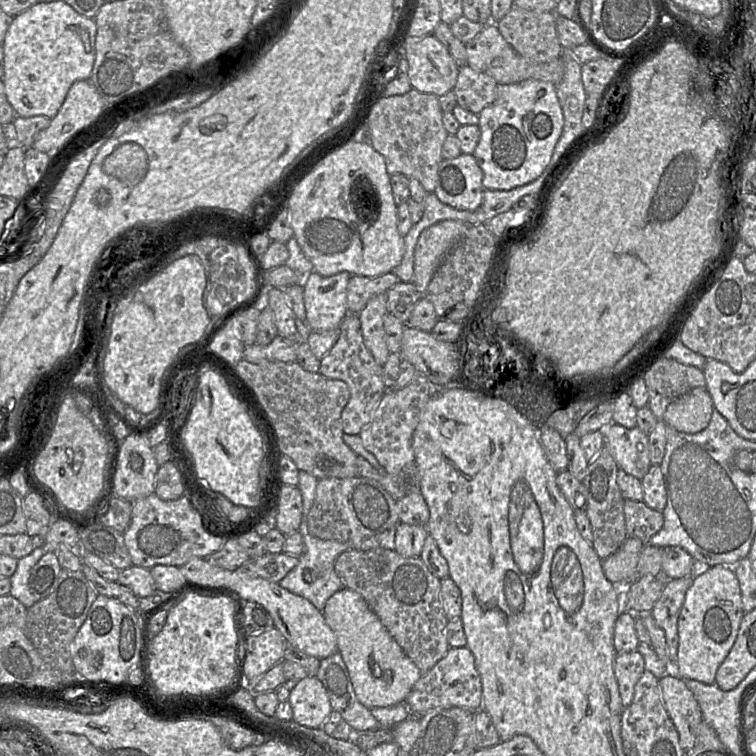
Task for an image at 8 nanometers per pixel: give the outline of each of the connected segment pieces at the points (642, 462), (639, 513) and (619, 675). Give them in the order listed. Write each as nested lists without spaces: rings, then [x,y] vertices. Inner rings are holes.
[[[612,423],[604,430],[604,437],[618,468],[641,480],[652,465],[648,435],[638,427],[628,429]]]
[[[625,500],[623,510],[627,535],[640,539],[644,544],[663,526],[662,512],[649,508],[643,500]]]
[[[639,652],[617,653],[614,660],[614,674],[624,708],[631,704],[635,685],[644,670],[644,659]]]

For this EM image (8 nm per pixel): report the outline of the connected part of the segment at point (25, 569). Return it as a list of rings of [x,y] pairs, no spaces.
[[[44,543],[44,546],[38,546],[29,555],[18,559],[16,571],[10,577],[9,595],[19,600],[26,608],[30,608],[36,603],[35,597],[29,589],[30,571],[47,552],[48,547]]]

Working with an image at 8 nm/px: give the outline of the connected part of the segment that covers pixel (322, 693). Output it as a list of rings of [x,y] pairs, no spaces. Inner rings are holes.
[[[316,676],[301,679],[291,690],[288,701],[293,721],[309,728],[321,728],[332,712],[327,692]]]

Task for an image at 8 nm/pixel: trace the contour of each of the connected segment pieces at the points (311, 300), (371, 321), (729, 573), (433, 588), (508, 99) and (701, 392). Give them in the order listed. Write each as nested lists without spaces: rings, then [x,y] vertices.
[[[312,271],[303,279],[302,283],[296,283],[303,287],[306,323],[312,332],[326,332],[337,329],[347,316],[346,290],[351,276],[348,272],[341,272],[324,277]]]
[[[386,293],[372,297],[359,312],[363,342],[376,363],[383,366],[389,356],[385,340],[384,316],[387,313]]]
[[[732,566],[704,567],[695,573],[678,616],[679,644],[673,671],[682,679],[714,684],[717,669],[735,642],[744,614],[741,590]]]
[[[376,548],[373,550],[362,551],[357,549],[351,549],[342,552],[334,562],[334,570],[341,582],[344,585],[344,588],[354,590],[359,593],[363,599],[368,604],[369,608],[378,616],[381,623],[385,626],[392,638],[399,644],[405,654],[415,663],[415,665],[421,671],[421,676],[428,672],[439,660],[441,660],[449,650],[449,644],[446,637],[446,625],[448,619],[445,616],[440,590],[441,590],[441,580],[435,577],[422,562],[420,557],[403,557],[399,555],[395,550],[389,550],[384,548]]]
[[[535,79],[515,84],[498,84],[495,100],[486,106],[478,117],[480,140],[472,155],[483,172],[482,185],[487,190],[511,190],[538,178],[549,164],[564,126],[556,85]]]
[[[698,387],[672,401],[667,406],[663,421],[679,432],[695,434],[708,426],[713,409],[706,387]]]

